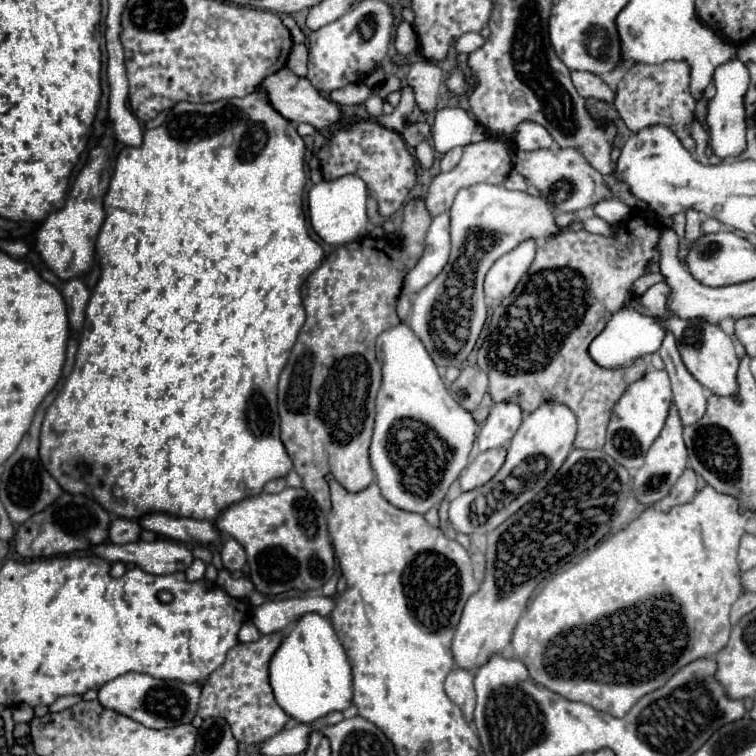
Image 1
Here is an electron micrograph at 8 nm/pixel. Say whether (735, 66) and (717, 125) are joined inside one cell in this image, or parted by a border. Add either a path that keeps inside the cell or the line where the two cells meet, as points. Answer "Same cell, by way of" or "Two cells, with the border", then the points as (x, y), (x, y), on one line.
Same cell, by way of (726, 96)

